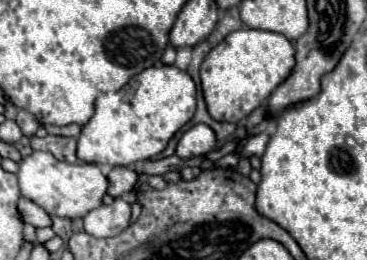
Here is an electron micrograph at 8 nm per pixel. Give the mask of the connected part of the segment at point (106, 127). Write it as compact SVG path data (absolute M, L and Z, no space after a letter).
M148 67L134 75L120 91L102 93L96 99L92 119L78 135L78 159L96 165L132 165L140 159L152 159L168 141L192 119L196 111L196 85L192 77L174 67Z

